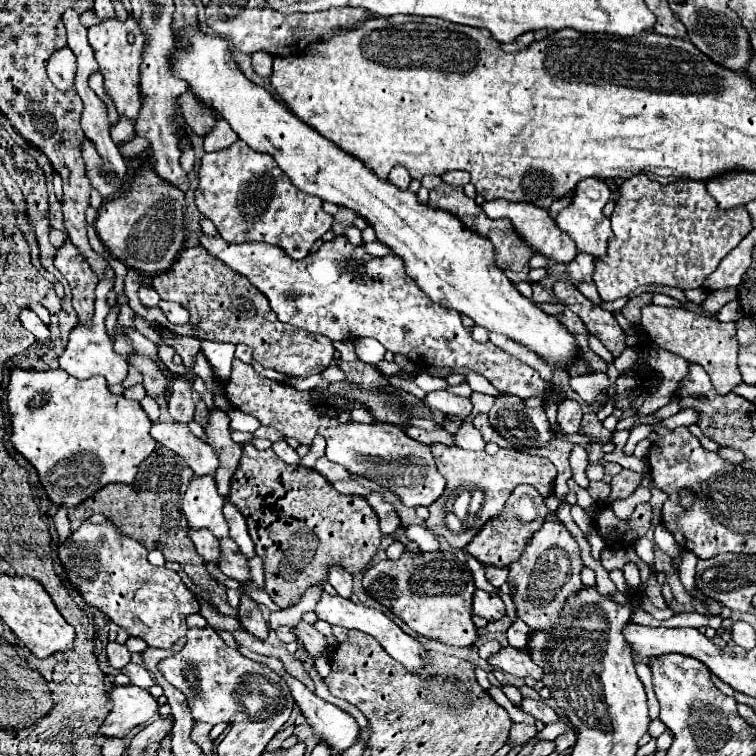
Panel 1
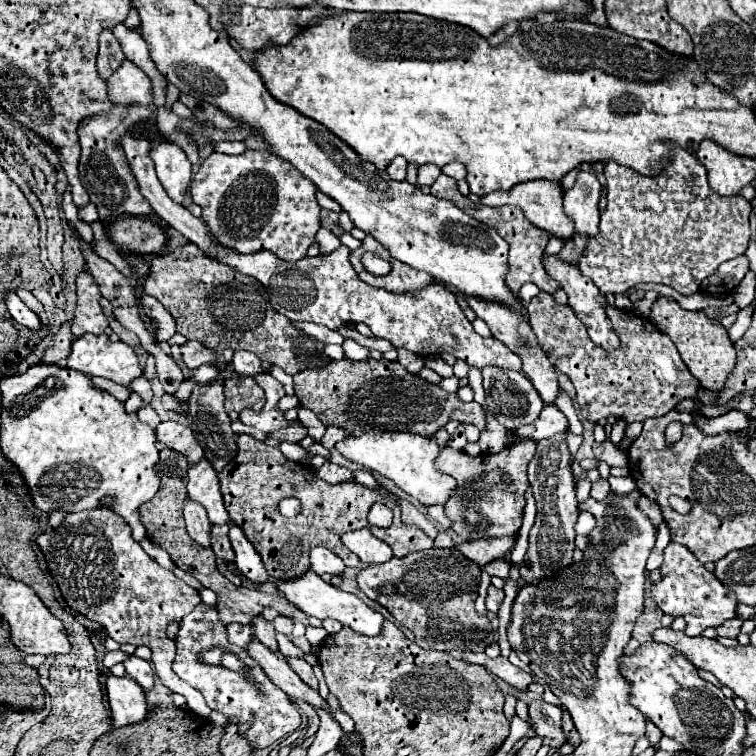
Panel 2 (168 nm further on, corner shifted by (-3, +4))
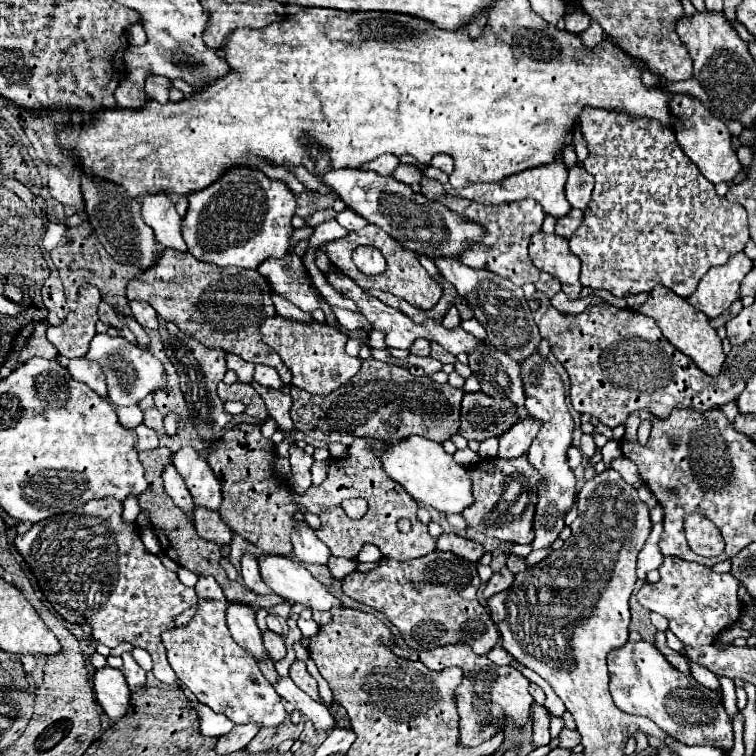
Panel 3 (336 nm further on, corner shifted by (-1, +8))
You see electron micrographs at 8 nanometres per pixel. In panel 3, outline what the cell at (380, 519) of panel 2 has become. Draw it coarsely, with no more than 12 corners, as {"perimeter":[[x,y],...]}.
{"perimeter":[[363,545],[357,555],[361,563],[375,563],[383,555],[373,545]]}

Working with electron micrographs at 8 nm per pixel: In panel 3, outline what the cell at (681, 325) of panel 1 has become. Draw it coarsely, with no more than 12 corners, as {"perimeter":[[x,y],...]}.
{"perimeter":[[667,287],[637,309],[699,369],[717,377],[721,339]]}

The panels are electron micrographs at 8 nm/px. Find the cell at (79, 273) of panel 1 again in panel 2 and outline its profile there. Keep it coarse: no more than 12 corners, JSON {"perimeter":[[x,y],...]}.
{"perimeter":[[77,275],[75,339],[101,335],[107,317],[101,311],[95,279]]}

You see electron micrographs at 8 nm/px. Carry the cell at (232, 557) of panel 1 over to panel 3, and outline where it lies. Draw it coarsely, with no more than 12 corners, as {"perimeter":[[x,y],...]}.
{"perimeter":[[195,505],[193,521],[203,539],[231,543],[231,529],[217,511]]}

